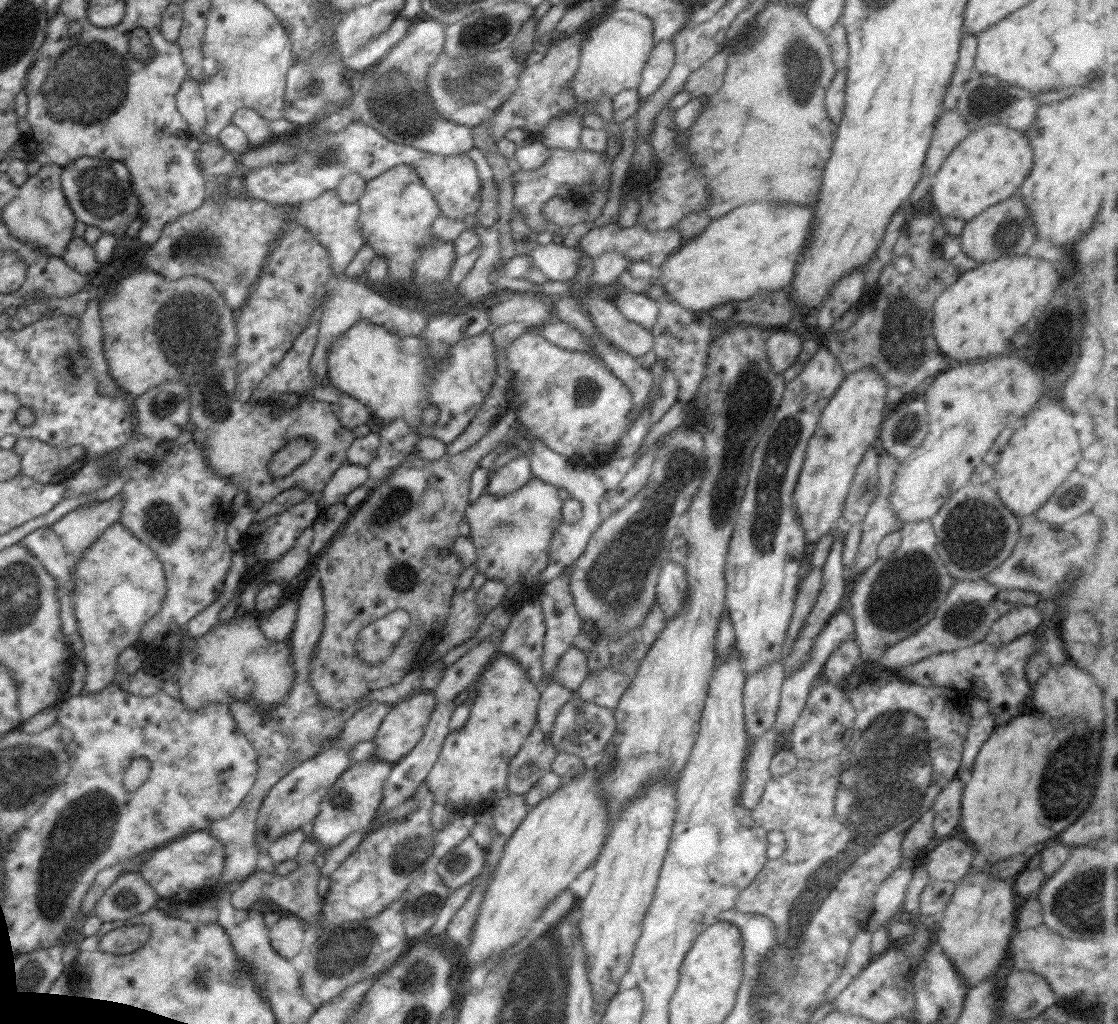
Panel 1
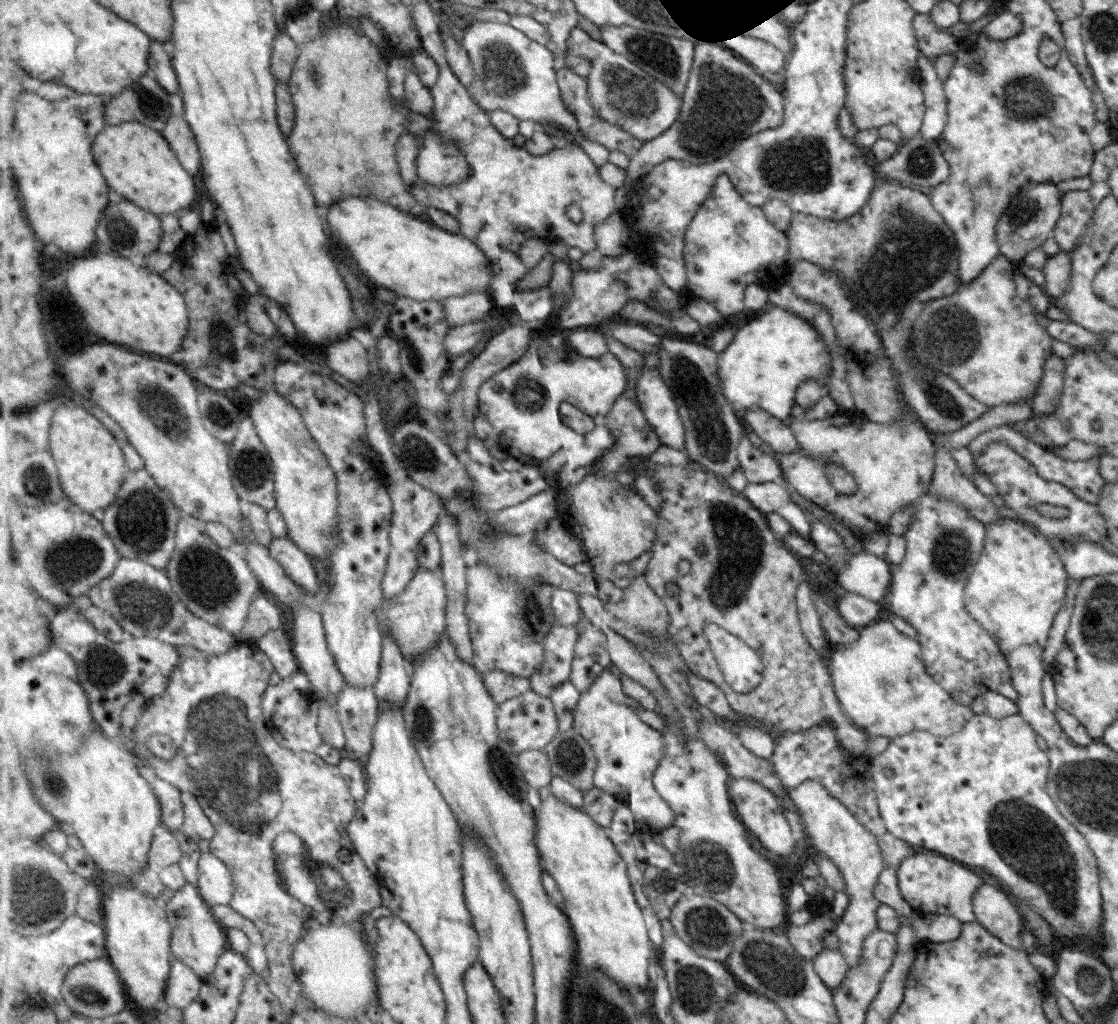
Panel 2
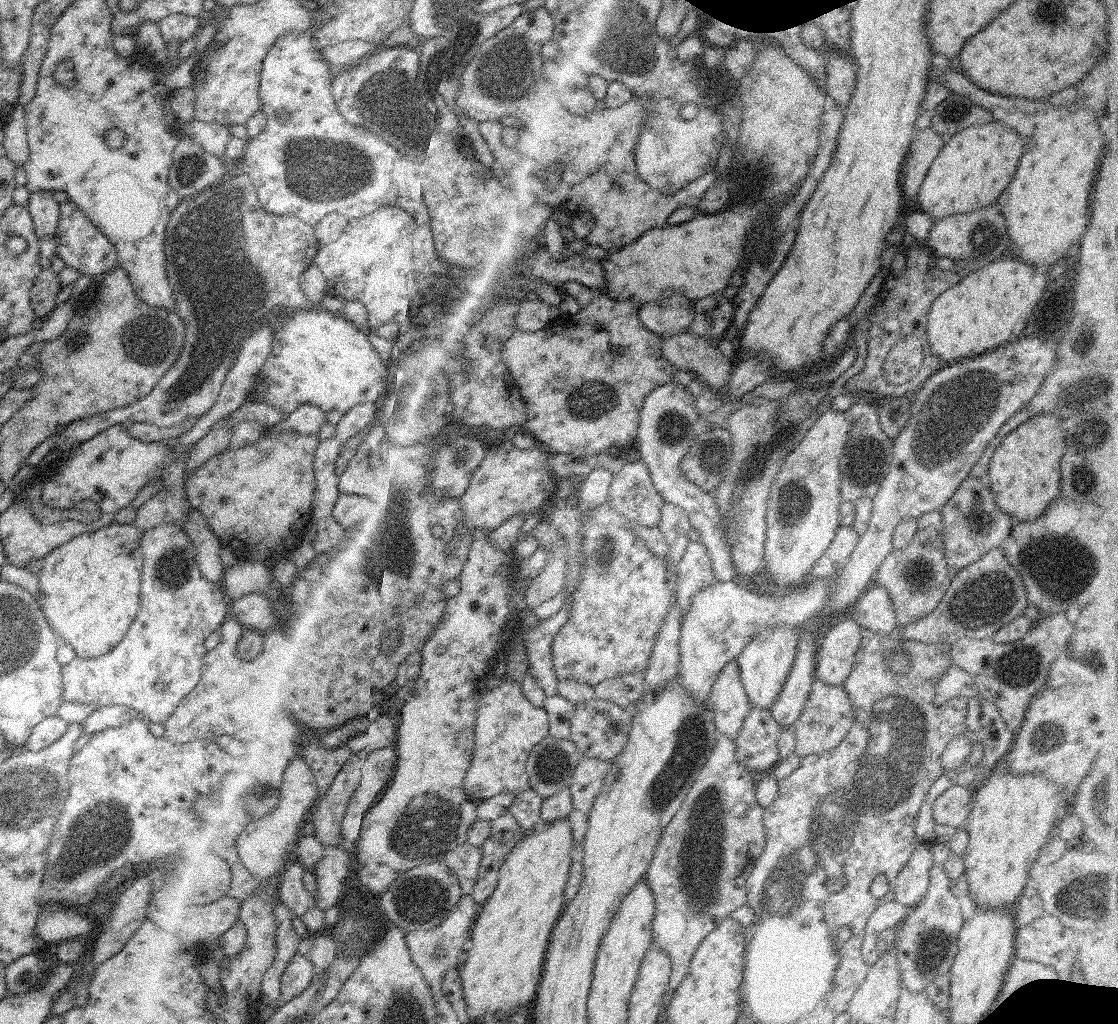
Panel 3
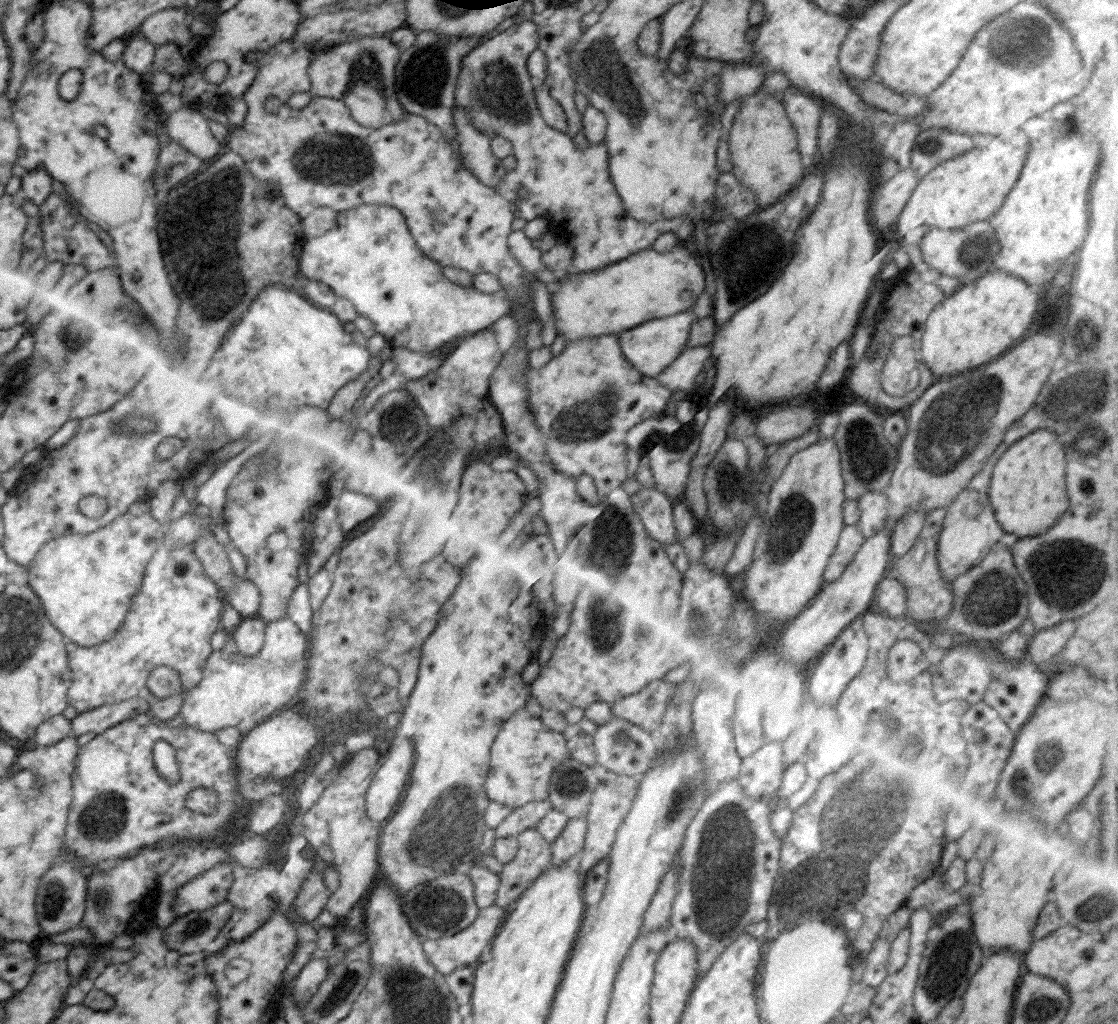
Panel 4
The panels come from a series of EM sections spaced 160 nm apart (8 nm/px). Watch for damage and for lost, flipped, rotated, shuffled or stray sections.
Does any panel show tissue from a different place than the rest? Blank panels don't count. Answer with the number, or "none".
none

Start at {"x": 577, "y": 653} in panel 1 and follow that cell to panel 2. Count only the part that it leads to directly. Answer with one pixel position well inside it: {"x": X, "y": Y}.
{"x": 559, "y": 644}

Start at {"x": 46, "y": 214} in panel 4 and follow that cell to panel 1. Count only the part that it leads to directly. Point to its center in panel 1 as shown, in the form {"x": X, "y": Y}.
{"x": 100, "y": 192}

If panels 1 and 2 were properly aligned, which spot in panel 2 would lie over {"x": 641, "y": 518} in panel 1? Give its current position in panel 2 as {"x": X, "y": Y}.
{"x": 473, "y": 505}

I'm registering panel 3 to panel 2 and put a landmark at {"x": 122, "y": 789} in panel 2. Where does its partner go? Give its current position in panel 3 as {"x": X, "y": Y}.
{"x": 997, "y": 784}

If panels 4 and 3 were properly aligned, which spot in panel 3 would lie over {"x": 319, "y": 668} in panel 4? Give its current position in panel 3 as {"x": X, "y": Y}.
{"x": 322, "y": 661}

